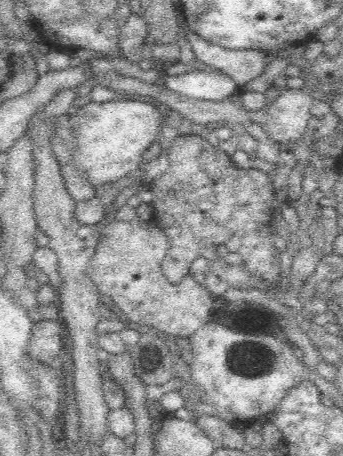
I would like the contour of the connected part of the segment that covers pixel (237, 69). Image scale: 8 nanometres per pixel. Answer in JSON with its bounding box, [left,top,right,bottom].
[182,26,268,86]

